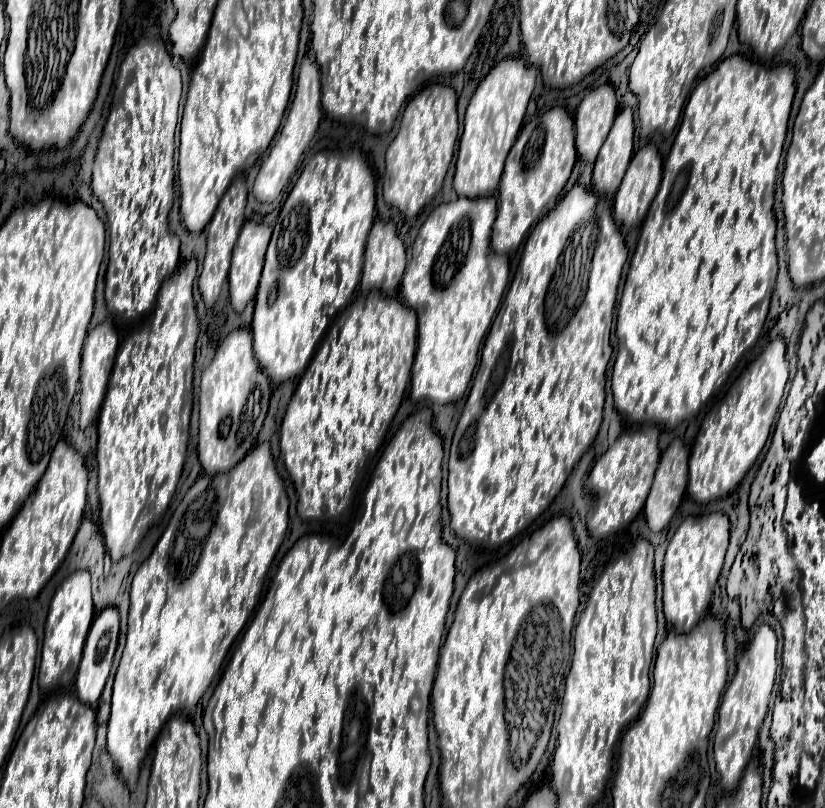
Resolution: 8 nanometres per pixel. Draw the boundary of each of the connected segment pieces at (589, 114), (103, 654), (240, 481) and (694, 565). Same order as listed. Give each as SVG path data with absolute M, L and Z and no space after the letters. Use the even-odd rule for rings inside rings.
M609 84L599 86L581 100L575 114L575 144L579 158L585 162L595 162L601 144L613 126L617 110L619 104L615 90Z
M105 608L101 614L97 614L97 618L91 624L91 630L89 630L89 636L85 642L85 650L83 650L83 660L81 660L81 666L79 666L77 676L75 676L77 698L83 704L95 706L99 702L99 696L101 696L103 686L107 682L107 676L111 672L113 654L117 648L117 634L119 634L119 612L117 612L117 608Z
M269 442L253 448L233 470L221 476L201 476L173 512L151 556L139 566L131 584L129 632L115 674L107 750L125 786L135 790L141 764L167 718L186 705L188 713L219 672L227 652L259 603L263 580L285 538L289 500L275 470Z
M721 512L699 516L697 520L689 516L677 528L667 546L662 573L663 612L667 624L671 624L675 632L691 632L691 628L707 614L713 598L713 588L723 568L727 546L729 518Z

